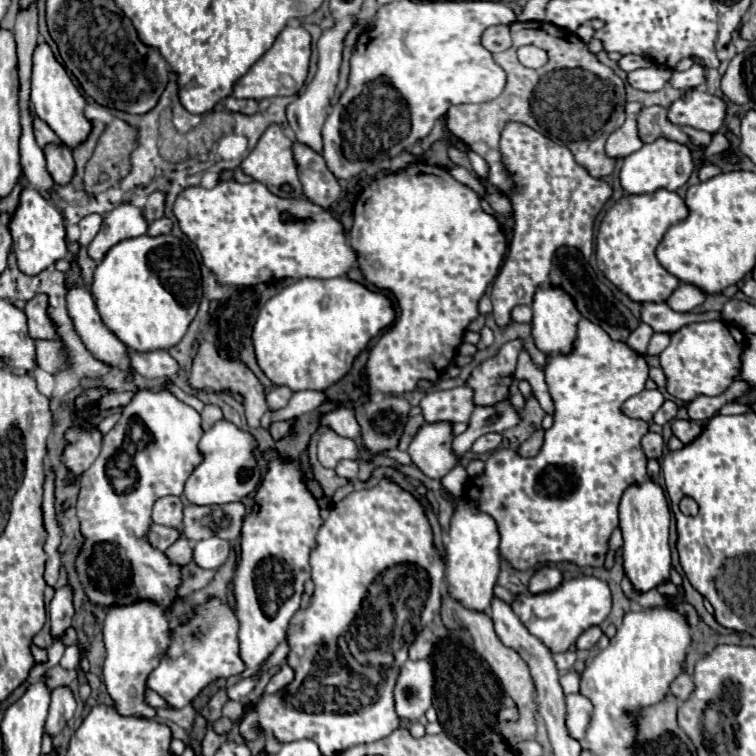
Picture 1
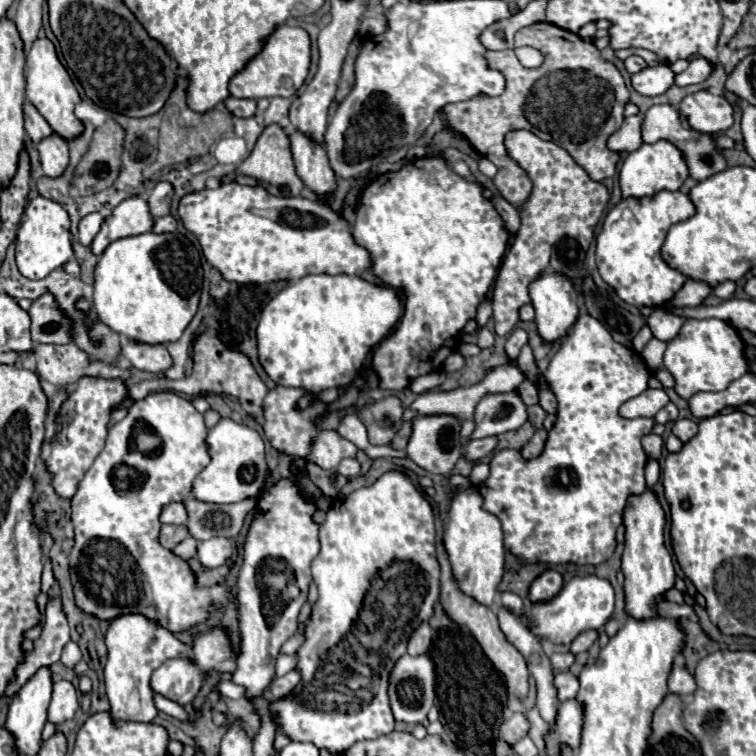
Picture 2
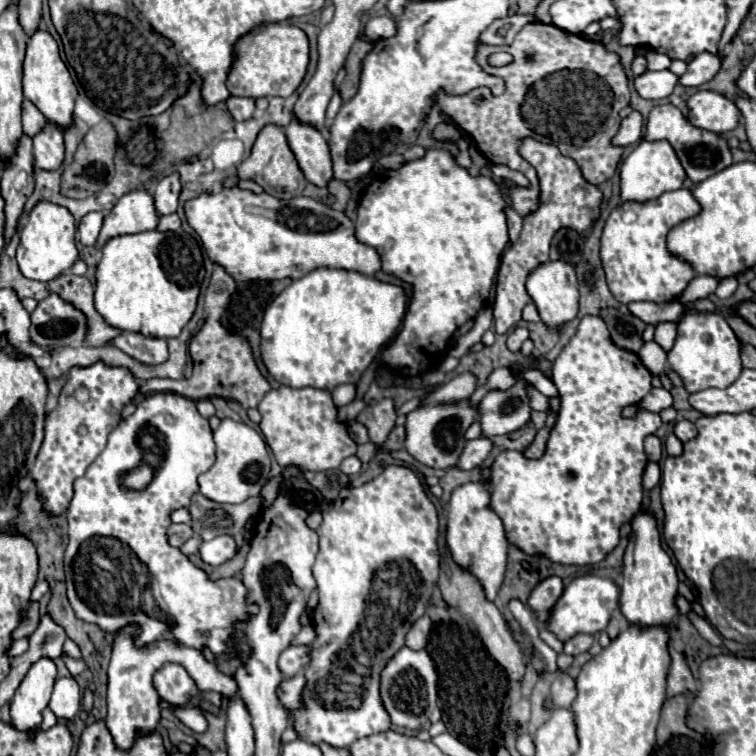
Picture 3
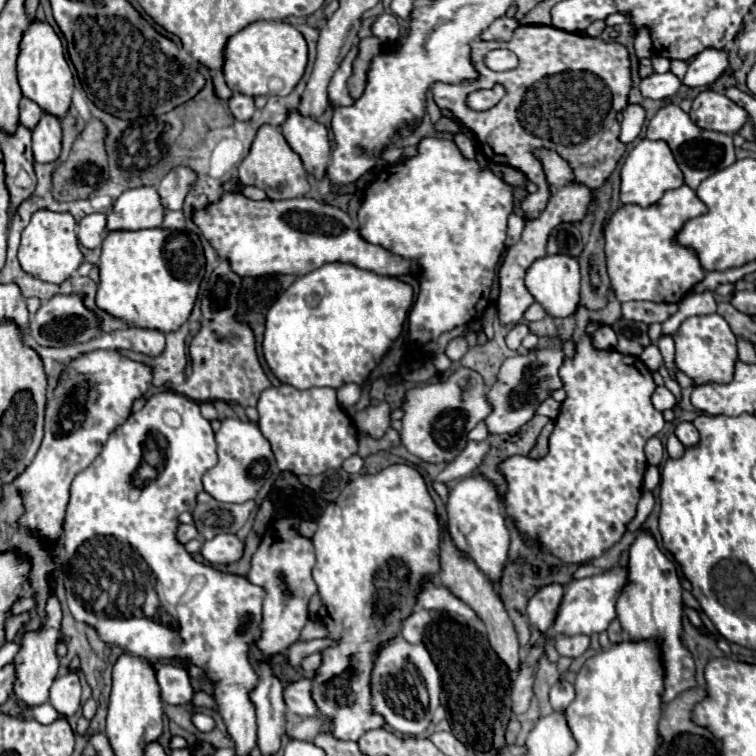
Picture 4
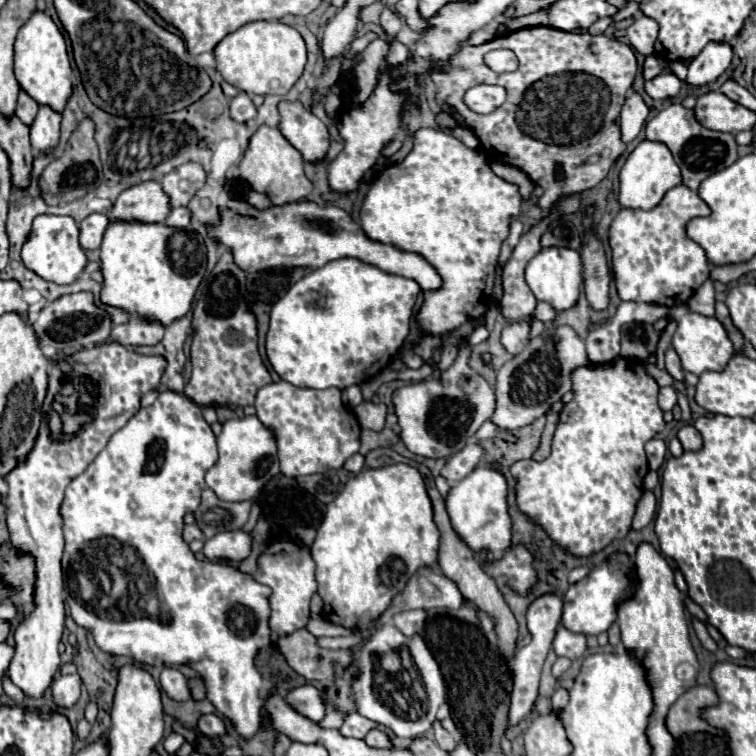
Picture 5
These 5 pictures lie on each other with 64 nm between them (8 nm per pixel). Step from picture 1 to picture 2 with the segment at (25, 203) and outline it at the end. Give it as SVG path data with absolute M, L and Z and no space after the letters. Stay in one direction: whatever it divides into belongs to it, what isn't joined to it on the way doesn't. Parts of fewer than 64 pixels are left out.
M34 196L26 206L26 220L18 228L16 238L16 264L22 276L40 280L46 278L52 270L62 268L74 256L70 242L70 218L68 212L54 200Z

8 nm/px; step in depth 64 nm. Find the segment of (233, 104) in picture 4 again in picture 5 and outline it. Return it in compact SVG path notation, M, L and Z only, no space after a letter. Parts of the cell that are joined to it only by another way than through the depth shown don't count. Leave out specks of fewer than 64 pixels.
M240 92L236 98L232 98L230 116L232 116L232 120L236 120L240 124L256 118L256 106L252 104L252 100L246 92Z

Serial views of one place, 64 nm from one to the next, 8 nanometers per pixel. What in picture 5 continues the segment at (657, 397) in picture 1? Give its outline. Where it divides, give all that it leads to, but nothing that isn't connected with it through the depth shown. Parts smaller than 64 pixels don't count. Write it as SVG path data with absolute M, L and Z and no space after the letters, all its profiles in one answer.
M666 386L666 388L660 388L660 396L658 396L658 402L660 402L660 408L662 410L672 410L678 402L678 396L676 396L676 390L672 386Z

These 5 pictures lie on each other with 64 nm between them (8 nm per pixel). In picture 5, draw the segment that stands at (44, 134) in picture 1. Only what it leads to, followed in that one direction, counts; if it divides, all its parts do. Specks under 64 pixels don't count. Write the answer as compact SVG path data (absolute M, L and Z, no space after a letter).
M20 90L18 106L16 106L16 116L18 116L24 124L32 124L36 112L38 112L38 102L36 102L34 98L30 98L24 90Z

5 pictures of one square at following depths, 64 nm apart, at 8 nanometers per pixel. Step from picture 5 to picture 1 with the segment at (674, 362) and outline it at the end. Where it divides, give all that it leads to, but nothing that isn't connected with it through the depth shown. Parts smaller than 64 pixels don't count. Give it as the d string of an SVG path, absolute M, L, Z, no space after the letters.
M646 302L642 304L642 322L646 322L654 332L664 332L664 334L674 334L678 332L684 324L690 322L700 322L700 320L712 320L712 318L720 318L716 312L688 312L688 314L680 314L674 312L668 304L652 304Z

